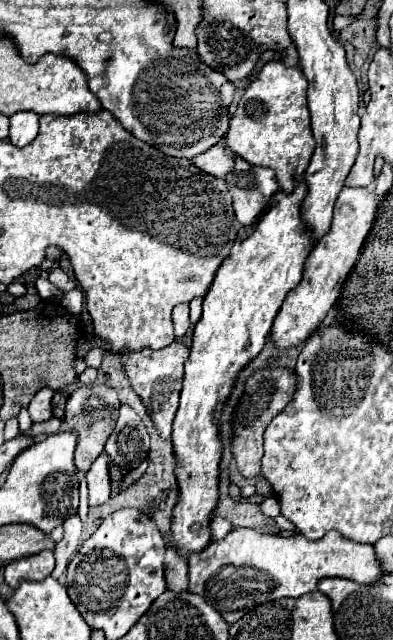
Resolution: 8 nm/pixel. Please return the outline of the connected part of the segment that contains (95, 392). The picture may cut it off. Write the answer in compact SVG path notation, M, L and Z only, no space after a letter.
M90 385L90 387L80 387L74 393L70 393L66 401L66 425L78 433L78 445L76 445L76 455L74 455L74 465L78 471L86 473L96 455L102 453L104 443L108 435L112 433L112 427L116 425L116 411L120 407L118 395L112 387L106 385Z

